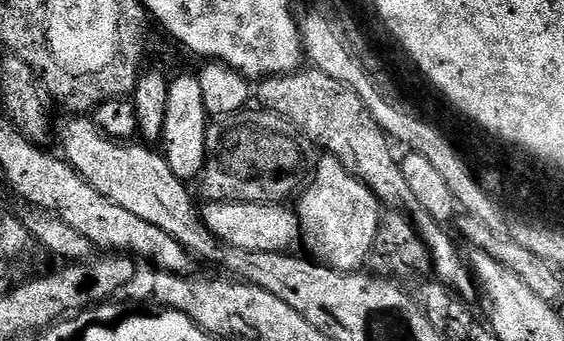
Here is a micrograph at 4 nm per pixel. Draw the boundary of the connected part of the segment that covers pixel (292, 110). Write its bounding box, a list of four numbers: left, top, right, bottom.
[254,69,478,301]

